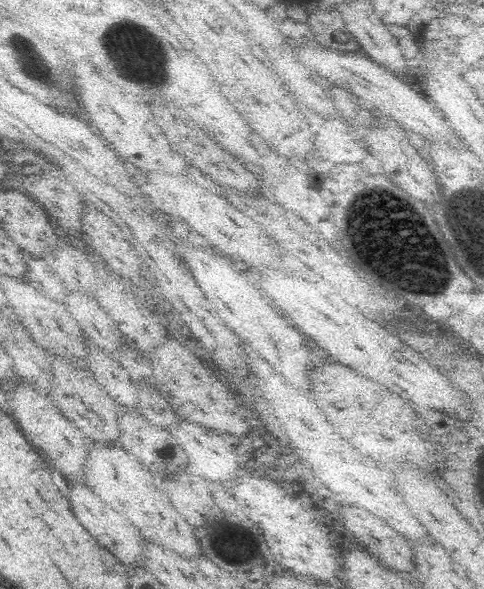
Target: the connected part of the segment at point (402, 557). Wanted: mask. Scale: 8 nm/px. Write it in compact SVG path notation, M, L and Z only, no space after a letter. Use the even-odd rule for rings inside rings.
M344 502L340 507L342 518L346 522L346 528L362 542L366 548L386 566L394 568L398 572L408 572L414 568L414 554L406 540L400 540L394 528L390 528L384 520L378 520L372 511L365 506L360 510L366 510L364 514L352 514L352 510L358 510L355 503ZM366 520L366 522L360 522Z

